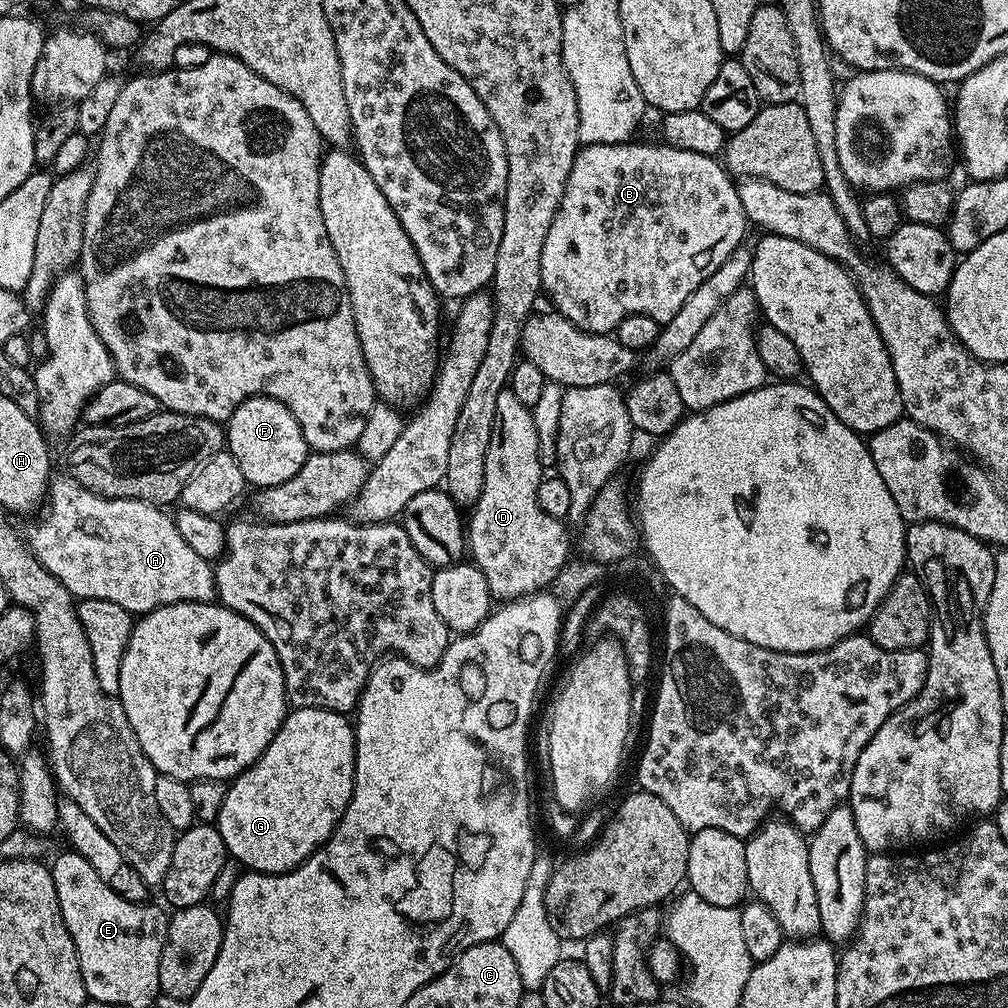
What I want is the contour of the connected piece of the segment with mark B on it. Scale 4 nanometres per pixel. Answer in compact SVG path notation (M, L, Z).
M625 142L622 144L586 144L581 147L574 158L574 166L570 170L570 178L566 182L566 190L562 194L562 202L554 214L554 222L550 222L550 230L546 234L546 242L542 246L542 260L540 262L540 286L543 295L552 299L551 307L565 316L574 327L582 332L593 334L608 334L616 330L628 316L646 315L663 326L668 324L692 294L712 274L718 270L736 248L745 243L744 224L746 217L744 207L740 201L739 187L733 177L726 171L719 159L703 156L690 150L670 148L663 142L657 144L636 144Z

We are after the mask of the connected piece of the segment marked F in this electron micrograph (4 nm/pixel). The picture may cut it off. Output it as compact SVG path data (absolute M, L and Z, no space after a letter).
M254 396L240 403L226 421L226 448L231 452L249 485L257 489L274 487L294 478L310 449L300 423L282 402L268 396Z

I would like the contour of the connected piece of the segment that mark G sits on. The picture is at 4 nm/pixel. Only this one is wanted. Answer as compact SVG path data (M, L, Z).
M292 708L255 764L228 784L226 802L222 802L220 817L215 823L224 839L227 855L241 860L245 869L254 872L291 872L332 837L350 802L355 781L356 733L353 721L345 713L325 708Z

